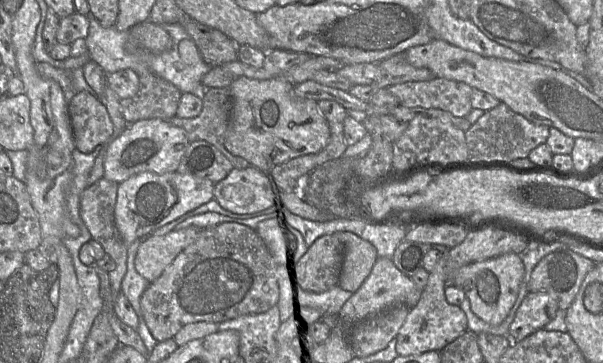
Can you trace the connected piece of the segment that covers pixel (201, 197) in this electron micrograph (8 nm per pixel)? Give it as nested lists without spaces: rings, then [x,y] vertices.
[[[141,172],[119,183],[115,205],[115,225],[128,247],[136,239],[176,220],[214,199],[211,181],[190,174]]]

